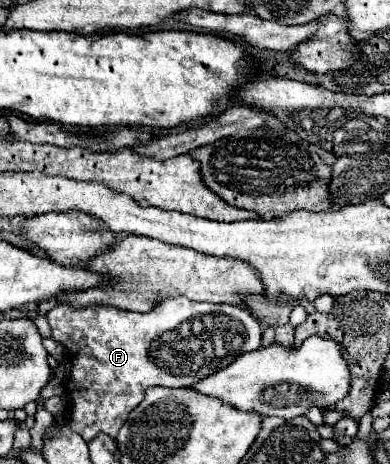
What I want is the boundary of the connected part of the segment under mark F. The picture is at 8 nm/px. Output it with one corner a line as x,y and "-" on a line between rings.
160,297
148,313
122,311
104,305
74,309
60,303
50,309
46,317
52,327
52,339
60,341
70,355
72,371
66,379
66,387
70,391
70,427
86,443
90,443
98,433
106,433
116,439
126,415
144,399
144,391
148,387
190,387
198,379
228,367
238,355
256,351
262,335
262,327
250,311
226,303
196,303
186,297

